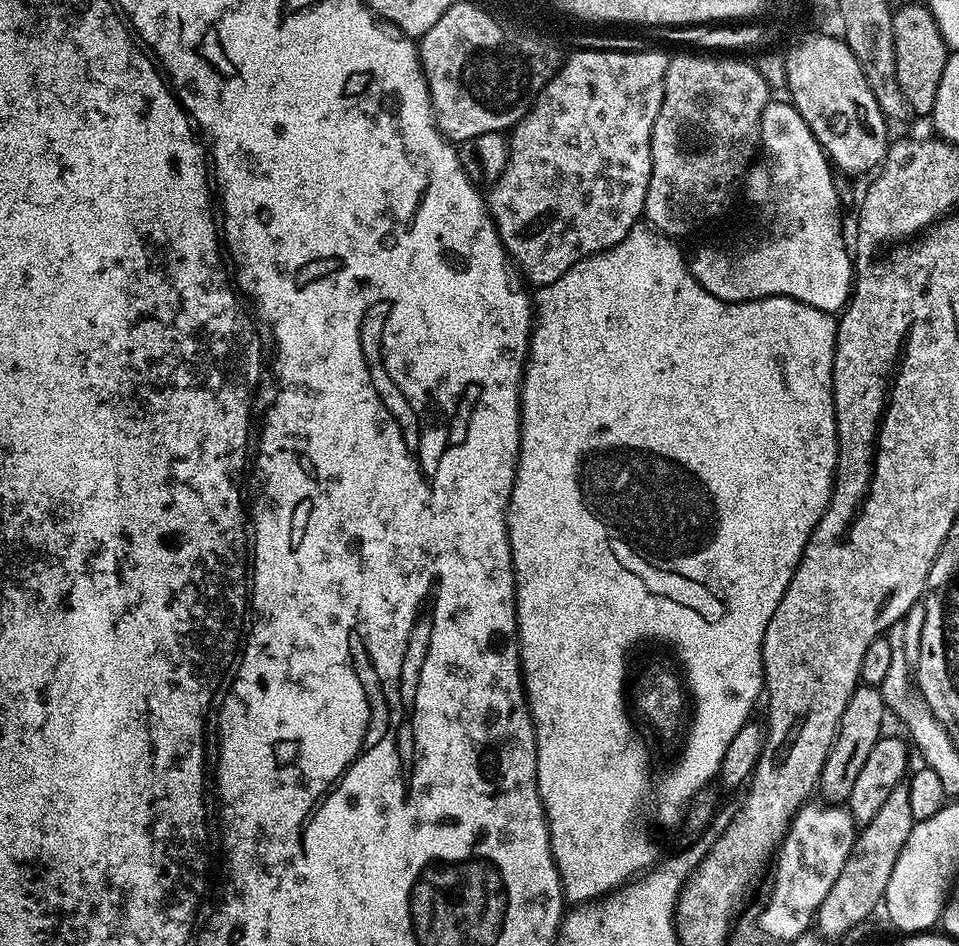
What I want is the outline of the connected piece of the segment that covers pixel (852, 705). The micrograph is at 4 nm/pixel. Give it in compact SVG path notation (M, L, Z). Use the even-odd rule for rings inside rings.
M860 684L850 694L850 702L846 702L846 710L840 719L840 725L832 739L830 754L822 766L822 774L818 785L818 792L827 803L843 805L850 798L854 787L854 781L869 756L870 750L880 741L884 728L884 714L886 707L883 694L879 688L871 688L868 684Z

